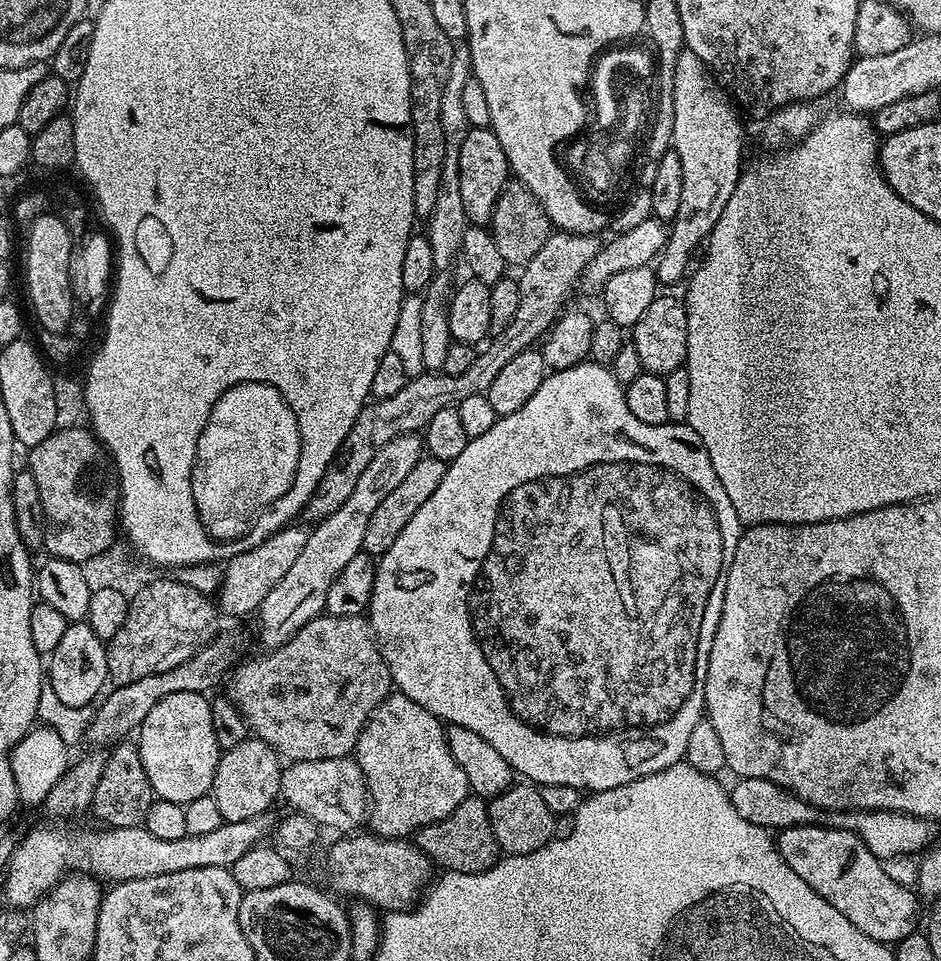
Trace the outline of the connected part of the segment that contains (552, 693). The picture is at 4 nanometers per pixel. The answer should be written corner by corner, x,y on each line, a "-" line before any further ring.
585,362
578,366
570,366
570,370
553,372
545,375
542,386
530,397
530,402
522,406
522,410
514,410
514,414
496,419
494,426
486,430
486,434
473,436
468,445
448,464
446,474
438,485
438,490
422,502
418,514
406,522
406,526
394,538
394,546
379,557
374,578
374,590
368,603
366,619
376,637
382,658
392,675
395,691
401,696
410,698
410,702
418,702
422,710
430,710
445,725
457,724
466,726
466,730
474,730
481,738
486,738
506,762
510,762
513,773
522,775
537,786
557,784
558,786
574,786
585,793
610,790
614,786
626,786
626,782
634,782
643,776
654,774
658,770
666,770
671,764
684,760
686,741
694,731
695,723
705,715
704,687
706,686
706,670
710,658
710,646
714,642
714,634
718,630
718,618
722,614
722,598
726,594
726,574
730,570
730,562
734,562
734,550
738,550
738,542
742,525
726,490
722,490
722,482
718,482
718,474
714,474
714,462
710,462
710,454
706,454
706,446
702,446
702,438
688,425
687,422
669,422
658,426
646,426
639,418
630,414
630,406
626,406
624,397
625,385
614,378
611,367
603,364

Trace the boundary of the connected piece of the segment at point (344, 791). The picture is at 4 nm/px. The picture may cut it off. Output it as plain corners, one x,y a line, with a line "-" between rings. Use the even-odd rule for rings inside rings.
340,756
336,760
297,760
289,763
280,773
280,796
289,805
289,809
314,818
321,829
337,828
340,834
352,834
357,831
359,824
365,823
370,807
368,787
364,784
364,775
355,759

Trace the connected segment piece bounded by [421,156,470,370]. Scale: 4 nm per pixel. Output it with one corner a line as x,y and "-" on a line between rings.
446,156
442,162
442,182
438,202
434,204
434,210
426,218
426,235
430,242
430,250
434,252
434,266
436,273
422,293
421,318
422,318
422,362
425,369
443,369
446,362
446,350
454,343
448,325
447,301
452,288
452,281
448,278
448,271
452,263
457,263
460,247
462,246
462,234
470,227
466,218
466,210
462,207
462,190
456,192
456,176
458,175
458,161
456,156

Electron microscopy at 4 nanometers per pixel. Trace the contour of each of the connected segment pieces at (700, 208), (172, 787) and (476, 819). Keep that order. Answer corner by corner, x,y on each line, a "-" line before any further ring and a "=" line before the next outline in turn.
685,46
674,66
674,134
671,147
671,151
676,152
682,162
682,203
678,205
676,219
671,221
668,228
668,241
654,261
656,279
661,285
676,284
680,279
681,283
689,275
688,263
696,247
699,244
701,247
707,241
718,218
722,218
722,210
726,210
726,202
730,202
730,194
734,194
734,186
742,171
740,159
744,156
744,128
740,125
739,115
741,113
734,107
729,93
709,72
702,58
=
179,692
162,698
138,729
142,766
153,793
161,800
189,804
212,791
214,774
220,761
220,747
214,742
212,704
203,692
=
471,794
445,820
434,822
415,833
414,843
425,852
437,869
462,874
490,870
502,856
490,826
488,800

